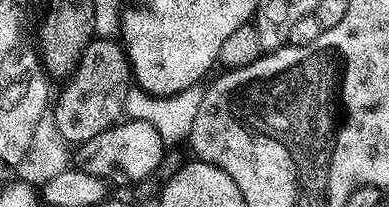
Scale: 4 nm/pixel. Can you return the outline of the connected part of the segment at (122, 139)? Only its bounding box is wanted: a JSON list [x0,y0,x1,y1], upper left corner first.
[74,118,165,181]

